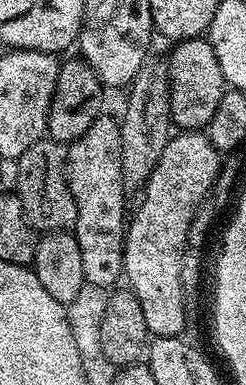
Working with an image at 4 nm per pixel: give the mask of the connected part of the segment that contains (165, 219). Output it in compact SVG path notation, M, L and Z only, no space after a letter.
M183 130L178 134L172 135L170 142L165 146L165 150L161 154L161 158L157 162L157 166L153 166L153 174L149 174L147 185L141 190L143 201L139 204L139 209L135 212L135 217L130 217L129 223L125 228L125 235L123 237L123 274L125 277L126 287L137 298L137 302L141 302L141 311L145 314L145 326L148 333L152 337L157 336L177 336L182 337L186 329L186 316L185 316L185 298L183 297L181 286L181 270L183 253L187 248L187 235L189 234L190 224L193 222L194 214L199 208L199 204L208 196L212 191L215 180L219 176L221 167L221 154L209 142L209 138L199 130Z

